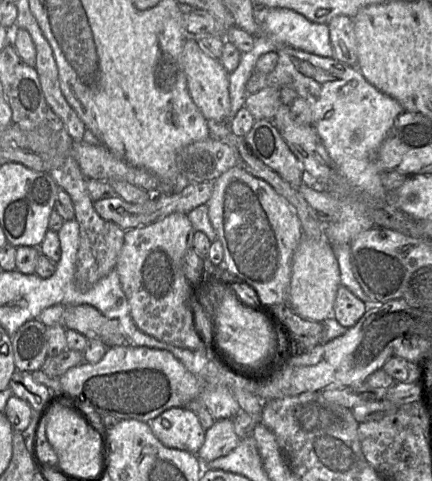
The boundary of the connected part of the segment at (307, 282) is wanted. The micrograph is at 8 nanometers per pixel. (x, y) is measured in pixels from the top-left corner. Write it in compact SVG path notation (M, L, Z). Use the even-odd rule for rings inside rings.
M324 233L324 239L322 239L322 240L312 240L312 239L308 239L308 238L304 237L301 240L296 251L294 252L293 258L292 258L292 274L291 274L291 282L290 282L289 292L288 292L289 306L292 308L292 310L296 314L298 314L300 317L307 319L307 320L312 320L315 322L323 322L326 319L335 318L334 303L335 303L335 299L336 299L337 290L340 285L341 285L341 277L340 277L338 260L337 260L337 257L335 255L332 245L326 240L325 233Z

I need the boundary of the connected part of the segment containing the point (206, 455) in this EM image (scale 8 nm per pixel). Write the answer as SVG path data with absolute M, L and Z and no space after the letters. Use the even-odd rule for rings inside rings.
M233 418L216 420L206 430L205 441L196 455L205 464L208 464L227 455L238 446L240 440L234 429Z

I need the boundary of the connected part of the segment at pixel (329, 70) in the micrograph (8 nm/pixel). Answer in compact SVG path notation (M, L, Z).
M287 45L279 48L278 62L273 71L268 74L254 71L246 84L246 93L249 96L265 87L281 89L284 86L293 87L299 96L309 102L313 112L312 126L320 136L335 166L346 180L361 191L363 196L369 196L376 201L392 201L393 195L387 194L382 185L383 172L378 167L376 158L380 146L392 130L396 119L404 112L401 104L372 85L357 66L350 66L334 57L319 56Z

